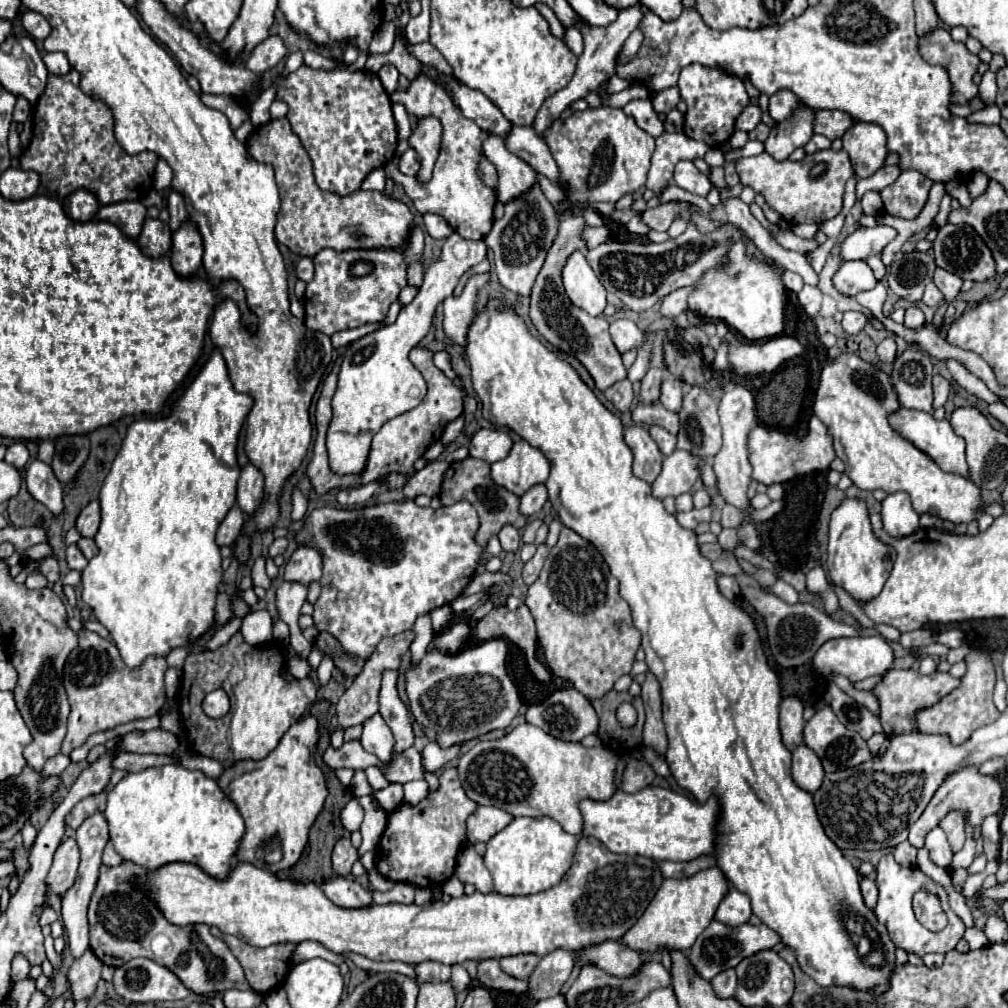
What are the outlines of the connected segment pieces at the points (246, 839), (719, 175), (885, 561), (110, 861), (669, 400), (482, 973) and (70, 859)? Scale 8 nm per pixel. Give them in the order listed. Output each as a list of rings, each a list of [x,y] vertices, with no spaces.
[[[315,716],[297,720],[281,738],[277,748],[263,760],[241,760],[225,768],[217,778],[221,790],[235,802],[245,820],[247,832],[241,840],[237,858],[263,870],[279,872],[293,866],[305,844],[315,818],[327,798],[327,784],[321,770],[309,766],[313,748],[319,740],[319,722]]]
[[[723,167],[711,168],[709,172],[709,180],[711,180],[711,184],[713,184],[717,190],[725,190],[725,188],[729,188],[727,182],[725,182]]]
[[[845,498],[831,514],[829,524],[829,546],[827,546],[827,576],[831,582],[845,588],[857,602],[875,598],[897,558],[897,550],[885,544],[871,528],[867,502],[859,498]]]
[[[109,842],[109,844],[105,846],[105,852],[103,852],[103,864],[105,864],[105,866],[117,866],[117,864],[121,864],[121,862],[123,862],[123,858],[115,852],[113,842]]]
[[[667,376],[661,384],[661,404],[667,410],[679,412],[681,408],[681,398],[683,398],[683,388],[679,386],[679,380],[673,376]]]
[[[483,960],[479,962],[479,980],[483,986],[503,992],[515,992],[515,994],[527,994],[527,982],[507,976],[499,968],[499,960]]]
[[[67,838],[61,842],[61,846],[55,852],[53,866],[47,874],[47,886],[53,894],[65,896],[65,890],[73,886],[73,878],[77,878],[77,868],[79,868],[79,846],[75,838]]]

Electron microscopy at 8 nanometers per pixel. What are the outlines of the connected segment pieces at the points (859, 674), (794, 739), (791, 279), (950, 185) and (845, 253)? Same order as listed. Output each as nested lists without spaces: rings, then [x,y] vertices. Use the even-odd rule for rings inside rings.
[[[855,636],[855,638],[835,638],[827,640],[817,654],[813,656],[813,666],[821,674],[839,672],[847,676],[851,682],[869,678],[869,676],[883,676],[893,666],[893,648],[883,636]]]
[[[785,698],[781,702],[781,718],[779,728],[783,734],[783,744],[789,750],[795,750],[799,744],[803,744],[803,704],[799,698]]]
[[[785,270],[785,274],[783,274],[783,282],[785,282],[785,286],[787,286],[789,290],[793,290],[793,292],[799,292],[799,290],[803,288],[801,276],[797,276],[795,272],[789,272],[789,270]]]
[[[947,182],[947,194],[951,194],[953,198],[957,198],[961,202],[961,206],[969,206],[971,204],[971,198],[969,198],[969,192],[965,188],[963,182]]]
[[[875,226],[875,228],[857,228],[851,236],[847,236],[841,244],[841,258],[847,260],[865,260],[867,256],[879,254],[885,244],[895,238],[895,228],[891,226]]]

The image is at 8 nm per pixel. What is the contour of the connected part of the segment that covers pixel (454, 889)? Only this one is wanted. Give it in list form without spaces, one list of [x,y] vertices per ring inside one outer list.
[[[457,876],[449,878],[449,882],[443,884],[443,894],[449,894],[451,898],[459,898],[459,896],[463,896],[463,882],[461,882]]]

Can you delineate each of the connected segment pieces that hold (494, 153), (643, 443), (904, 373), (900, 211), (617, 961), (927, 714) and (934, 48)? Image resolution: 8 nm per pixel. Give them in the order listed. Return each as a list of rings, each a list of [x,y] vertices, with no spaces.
[[[489,136],[483,142],[483,154],[495,164],[499,174],[497,184],[497,200],[505,206],[505,202],[511,202],[513,198],[519,198],[533,186],[535,182],[535,170],[523,162],[519,156],[511,154],[503,140],[497,136]]]
[[[641,426],[625,428],[625,442],[633,452],[633,474],[645,482],[653,482],[661,472],[663,456],[649,436],[649,432]]]
[[[909,348],[895,358],[891,380],[903,408],[933,412],[931,378],[933,378],[933,366],[927,352]]]
[[[915,170],[901,172],[901,176],[891,186],[881,190],[885,212],[895,218],[915,220],[927,202],[931,184],[933,182],[925,178],[921,172]]]
[[[609,940],[601,942],[597,946],[589,946],[585,950],[575,952],[575,962],[577,966],[587,966],[593,964],[613,976],[631,976],[639,970],[641,958],[635,950],[625,946],[621,940]]]
[[[973,650],[967,658],[967,674],[961,678],[961,686],[937,702],[933,708],[917,712],[917,726],[923,734],[949,734],[953,744],[965,742],[971,732],[979,726],[991,724],[999,718],[999,710],[993,706],[995,670],[989,654],[985,650]]]
[[[937,28],[925,38],[919,38],[919,54],[929,64],[941,64],[949,70],[953,90],[953,102],[965,104],[977,94],[977,84],[973,84],[973,74],[977,72],[979,58],[975,54],[969,54],[967,46],[963,42],[955,42],[949,36],[949,30]]]

